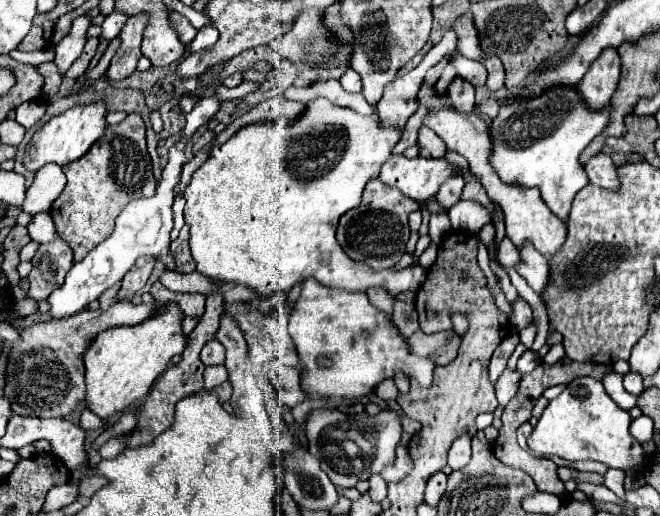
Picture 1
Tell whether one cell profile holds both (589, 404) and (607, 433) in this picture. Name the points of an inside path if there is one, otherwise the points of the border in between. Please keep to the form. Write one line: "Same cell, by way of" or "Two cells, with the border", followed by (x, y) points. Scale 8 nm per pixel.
Same cell, by way of (605, 417)

